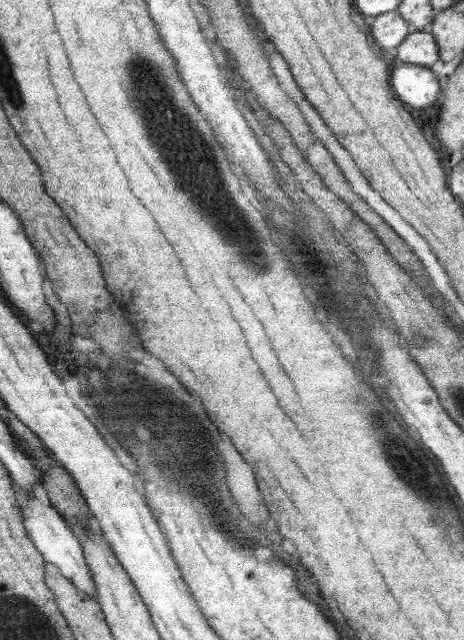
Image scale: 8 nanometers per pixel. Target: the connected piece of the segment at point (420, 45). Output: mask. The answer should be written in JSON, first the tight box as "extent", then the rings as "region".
{"extent":[395,29,439,68],"region":[[[427,29],[408,33],[395,49],[395,65],[411,63],[427,68],[439,59],[437,44]]]}

